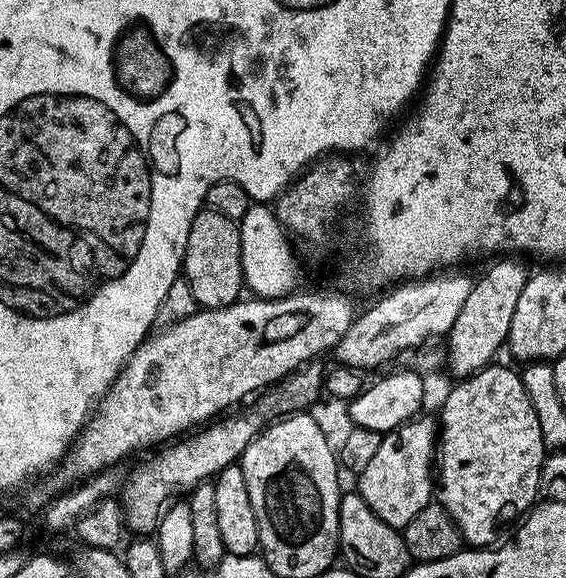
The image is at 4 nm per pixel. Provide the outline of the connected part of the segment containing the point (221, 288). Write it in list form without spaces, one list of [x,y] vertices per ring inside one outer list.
[[[200,210],[190,225],[190,237],[186,237],[182,277],[194,293],[197,308],[214,311],[237,302],[240,291],[245,290],[239,222],[217,211]]]

